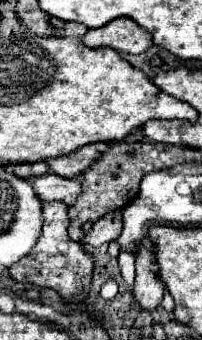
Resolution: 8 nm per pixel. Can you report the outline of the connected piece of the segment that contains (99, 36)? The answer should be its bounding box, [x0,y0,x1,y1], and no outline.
[83,17,153,53]

